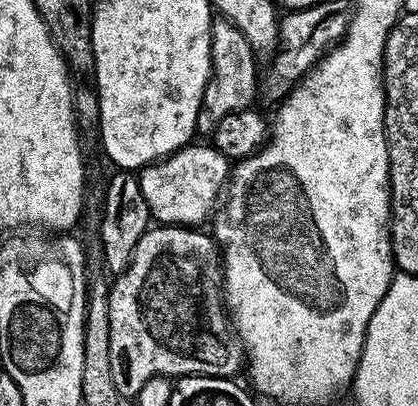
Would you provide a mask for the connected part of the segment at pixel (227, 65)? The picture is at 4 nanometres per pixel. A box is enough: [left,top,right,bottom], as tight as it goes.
[196,17,258,136]

